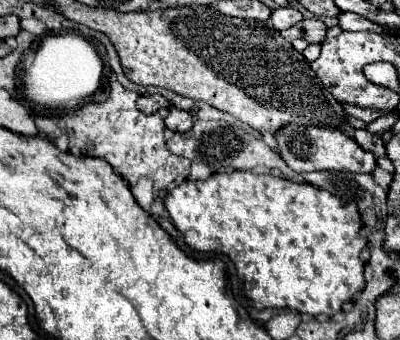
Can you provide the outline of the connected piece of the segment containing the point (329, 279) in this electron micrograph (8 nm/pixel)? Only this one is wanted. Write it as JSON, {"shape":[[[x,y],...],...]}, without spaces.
{"shape":[[[249,171],[213,173],[205,181],[187,179],[179,183],[167,193],[165,209],[191,249],[227,255],[237,265],[237,275],[245,283],[245,295],[257,309],[287,307],[311,317],[331,317],[365,285],[359,253],[367,241],[359,235],[361,219],[357,205],[343,203],[329,191],[309,183],[293,183],[283,177]]]}

